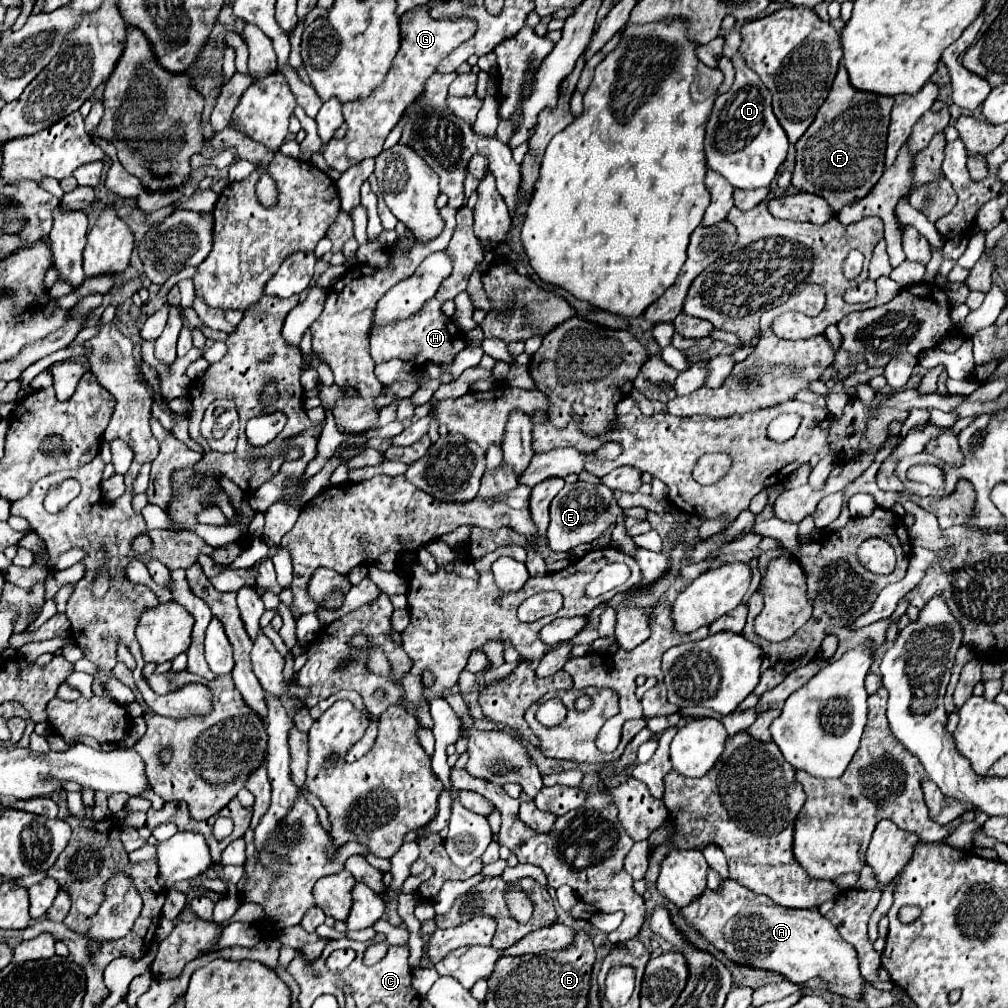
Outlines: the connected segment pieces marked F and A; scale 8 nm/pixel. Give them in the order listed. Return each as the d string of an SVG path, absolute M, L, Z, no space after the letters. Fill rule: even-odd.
M840 67L832 91L820 107L814 123L796 143L796 169L792 185L816 193L838 213L842 205L862 199L884 173L886 135L890 125L892 97L856 91L844 67Z
M722 881L720 891L706 889L702 897L692 901L688 907L680 911L690 927L694 927L710 945L714 945L718 951L722 951L732 963L736 965L748 965L754 969L766 969L780 973L784 979L788 979L794 985L806 985L810 979L822 979L828 983L828 991L840 997L848 997L852 1001L862 1001L862 987L864 979L858 969L858 957L854 953L854 947L846 943L838 929L816 909L786 909L776 905L770 897L756 895L750 889L742 887L736 881Z

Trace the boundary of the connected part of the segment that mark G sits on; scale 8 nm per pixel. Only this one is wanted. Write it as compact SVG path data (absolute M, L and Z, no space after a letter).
M418 5L410 11L406 11L400 19L400 29L404 35L402 47L398 55L392 61L392 67L386 75L386 81L378 85L368 97L356 99L352 103L344 105L344 119L348 125L348 133L344 139L332 139L324 147L324 159L330 169L336 169L344 173L348 167L368 159L376 157L382 151L382 145L388 137L388 133L394 129L398 119L402 117L404 109L420 97L426 79L436 71L436 65L452 53L458 45L468 41L474 35L476 23L468 17L442 17L442 19L432 19L428 15L426 5Z

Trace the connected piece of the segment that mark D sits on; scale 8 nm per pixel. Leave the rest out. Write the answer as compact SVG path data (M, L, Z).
M736 53L732 57L736 79L730 91L722 93L714 101L714 109L706 123L706 167L720 173L734 189L758 189L768 187L776 177L778 167L788 153L788 137L772 113L772 97L760 77L748 69L744 57Z

